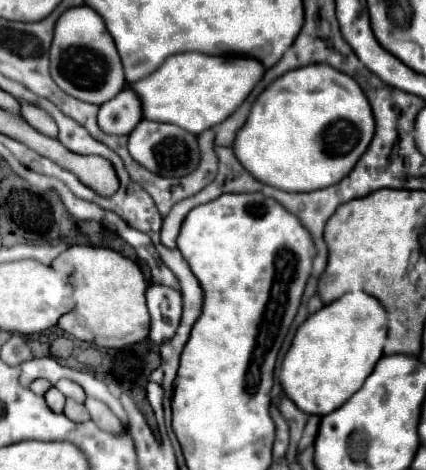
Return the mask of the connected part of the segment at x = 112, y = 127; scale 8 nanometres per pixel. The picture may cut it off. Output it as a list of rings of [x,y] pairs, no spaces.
[[[123,89],[115,99],[99,107],[97,123],[107,135],[129,135],[141,121],[141,103],[131,89]]]

